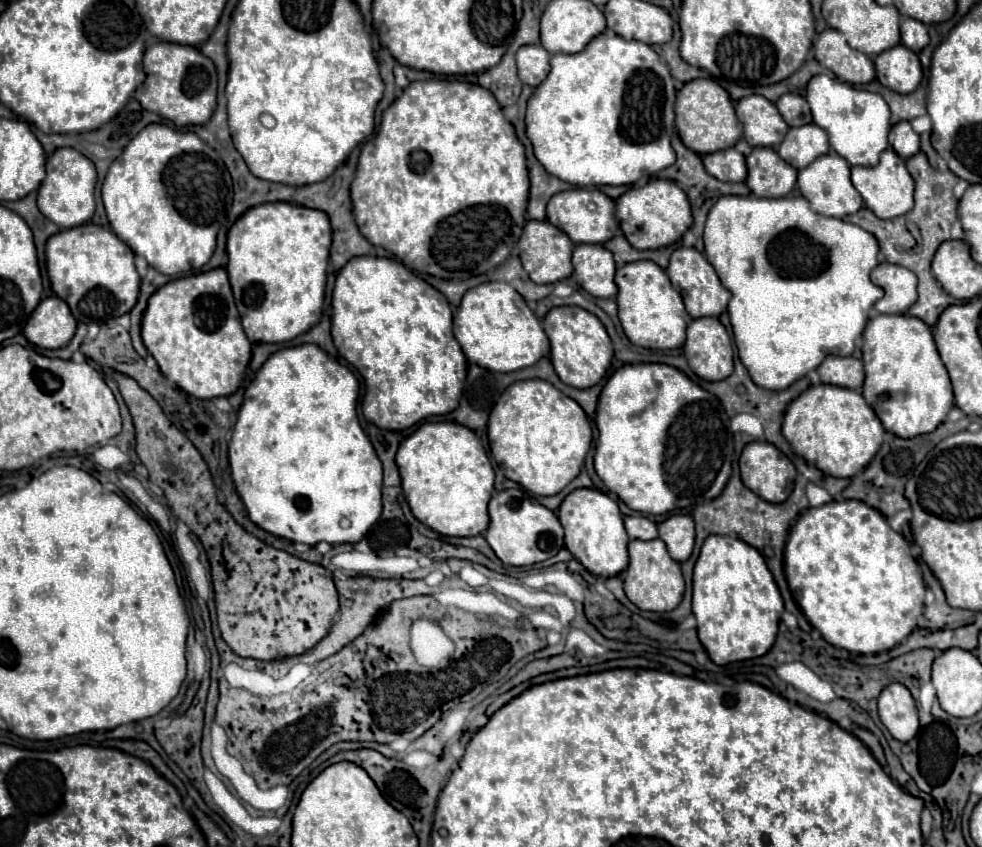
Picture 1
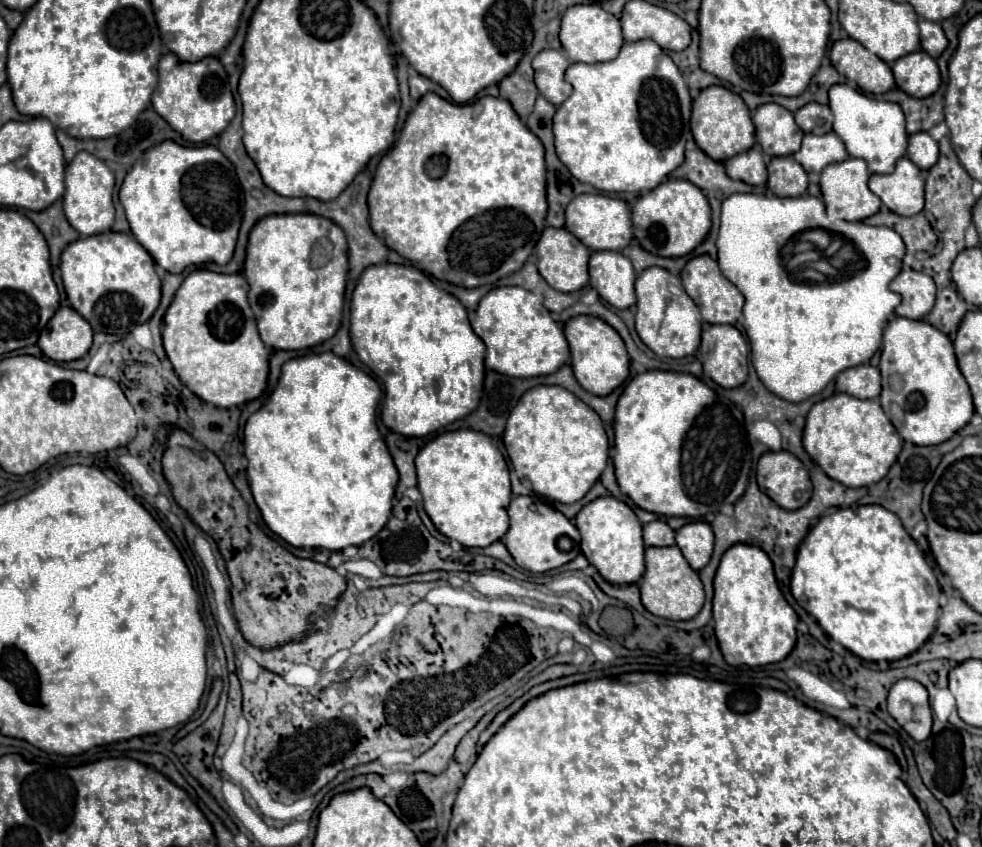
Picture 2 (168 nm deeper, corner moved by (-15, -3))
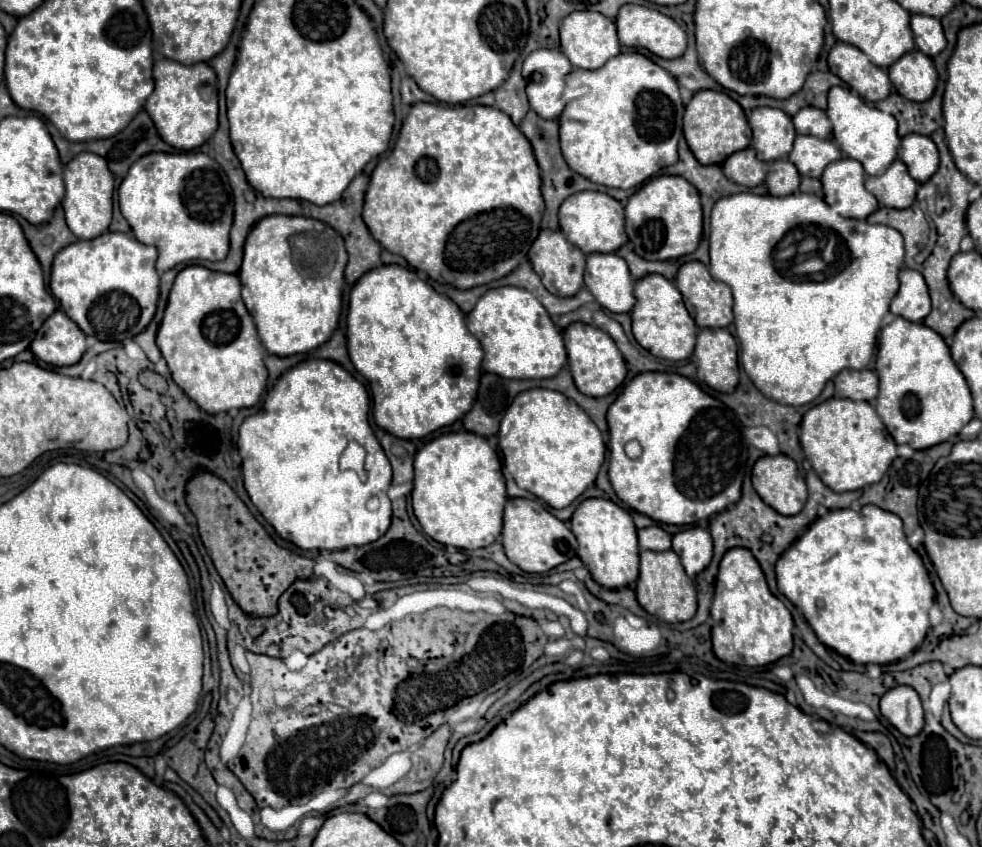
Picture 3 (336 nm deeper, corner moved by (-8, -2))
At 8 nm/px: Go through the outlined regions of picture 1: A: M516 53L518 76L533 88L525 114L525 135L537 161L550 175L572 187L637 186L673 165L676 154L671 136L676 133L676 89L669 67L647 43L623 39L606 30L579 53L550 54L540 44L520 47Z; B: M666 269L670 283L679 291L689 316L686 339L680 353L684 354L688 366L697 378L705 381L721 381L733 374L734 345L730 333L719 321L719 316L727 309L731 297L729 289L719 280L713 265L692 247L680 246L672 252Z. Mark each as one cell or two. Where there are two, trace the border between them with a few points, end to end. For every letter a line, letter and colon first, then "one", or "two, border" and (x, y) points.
A: two, border (551, 54), (549, 57), (548, 73), (533, 89)
B: two, border (718, 318), (715, 316), (700, 316), (689, 319)

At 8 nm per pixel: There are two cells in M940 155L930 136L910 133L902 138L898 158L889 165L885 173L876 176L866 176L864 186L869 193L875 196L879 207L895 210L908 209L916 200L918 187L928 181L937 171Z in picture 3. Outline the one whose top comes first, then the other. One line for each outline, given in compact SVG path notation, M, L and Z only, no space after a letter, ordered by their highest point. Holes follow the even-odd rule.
M910 133L901 140L898 159L905 162L909 175L922 184L937 171L940 155L930 136Z
M896 158L885 173L866 176L864 186L875 196L879 207L901 210L914 203L920 184L909 175L905 162Z

